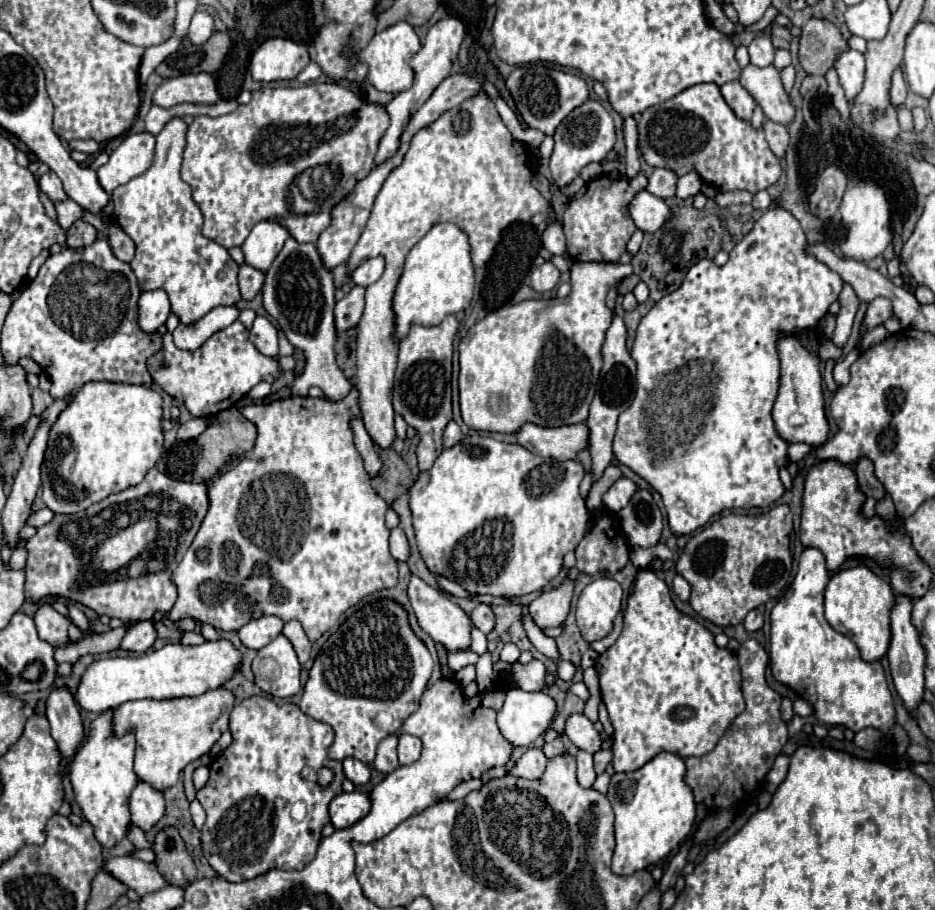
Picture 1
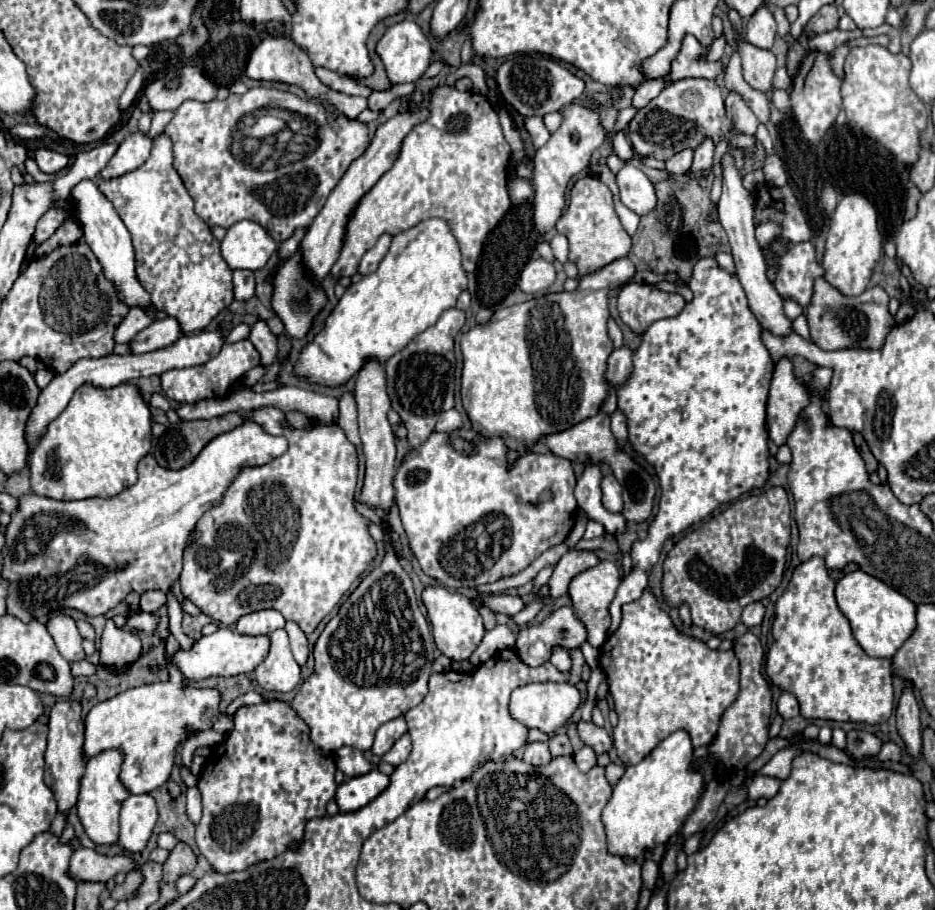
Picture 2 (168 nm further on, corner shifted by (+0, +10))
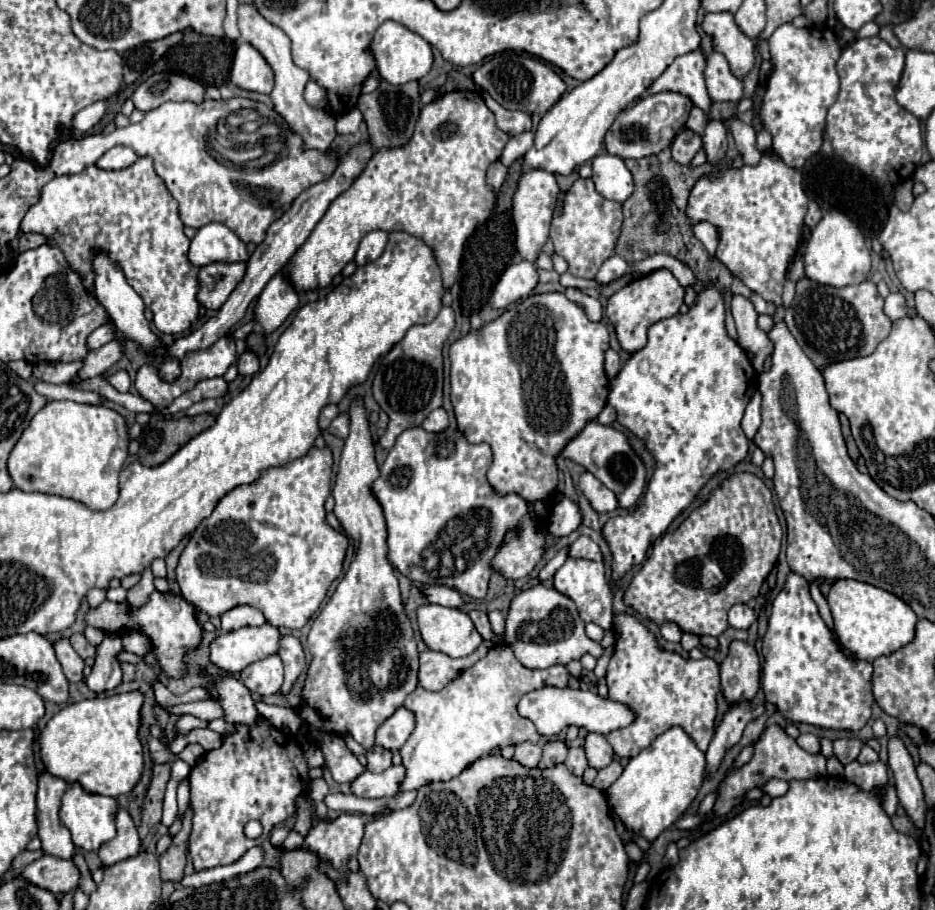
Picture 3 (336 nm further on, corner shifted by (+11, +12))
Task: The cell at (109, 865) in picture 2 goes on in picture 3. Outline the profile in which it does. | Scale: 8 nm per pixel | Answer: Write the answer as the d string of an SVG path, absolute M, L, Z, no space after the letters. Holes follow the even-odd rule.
M44 855L36 861L32 861L22 875L44 889L50 889L52 893L66 893L70 889L76 889L80 883L80 869L72 859L60 859L54 855Z

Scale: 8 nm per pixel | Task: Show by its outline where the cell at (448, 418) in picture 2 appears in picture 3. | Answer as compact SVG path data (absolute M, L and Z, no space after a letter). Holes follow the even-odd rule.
M440 407L440 409L434 409L434 411L426 417L426 421L422 423L422 427L424 427L426 431L434 431L434 433L446 429L446 427L448 427L448 415L446 415L446 411L444 411L442 407Z

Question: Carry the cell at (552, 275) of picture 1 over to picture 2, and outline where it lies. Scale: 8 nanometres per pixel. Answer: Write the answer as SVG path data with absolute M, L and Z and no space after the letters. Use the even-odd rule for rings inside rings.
M535 259L525 265L519 277L519 289L523 293L539 293L551 287L555 281L555 267L545 259Z

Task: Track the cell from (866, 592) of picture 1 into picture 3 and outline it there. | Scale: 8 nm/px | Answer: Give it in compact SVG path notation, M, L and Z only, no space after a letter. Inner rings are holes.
M838 579L832 583L826 599L834 617L838 641L848 653L854 653L860 659L874 661L876 657L888 655L914 639L914 627L918 621L916 613L902 599L884 589L856 579Z

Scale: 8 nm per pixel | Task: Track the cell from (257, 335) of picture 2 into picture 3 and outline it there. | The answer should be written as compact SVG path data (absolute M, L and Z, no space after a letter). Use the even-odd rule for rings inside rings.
M246 349L246 351L240 355L236 367L238 367L238 371L240 371L242 375L254 375L254 373L258 373L258 357L256 357L250 349Z

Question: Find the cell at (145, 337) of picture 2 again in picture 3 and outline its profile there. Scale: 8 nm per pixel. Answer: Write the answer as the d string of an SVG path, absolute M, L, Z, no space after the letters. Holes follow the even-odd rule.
M112 339L110 343L102 345L100 349L94 349L86 355L86 363L80 369L80 377L96 377L106 373L114 363L118 363L124 357L124 343L118 339Z

